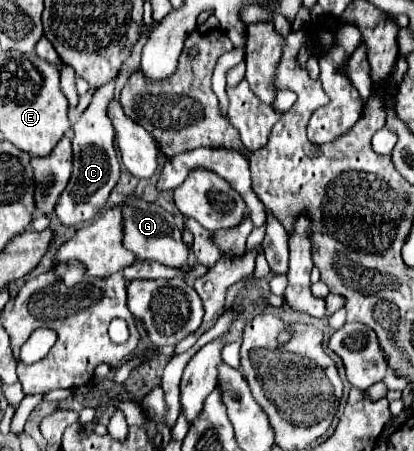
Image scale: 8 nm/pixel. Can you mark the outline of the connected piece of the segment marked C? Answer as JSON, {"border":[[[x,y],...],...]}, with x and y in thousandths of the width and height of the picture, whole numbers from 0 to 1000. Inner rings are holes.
{"border":[[[278,173],[229,204],[215,239],[196,253],[191,271],[176,275],[176,390],[133,457],[133,475],[152,501],[176,501],[229,483],[254,461],[273,412],[287,399],[287,359],[273,324],[273,279],[254,248],[263,222],[273,217],[273,200]]]}

